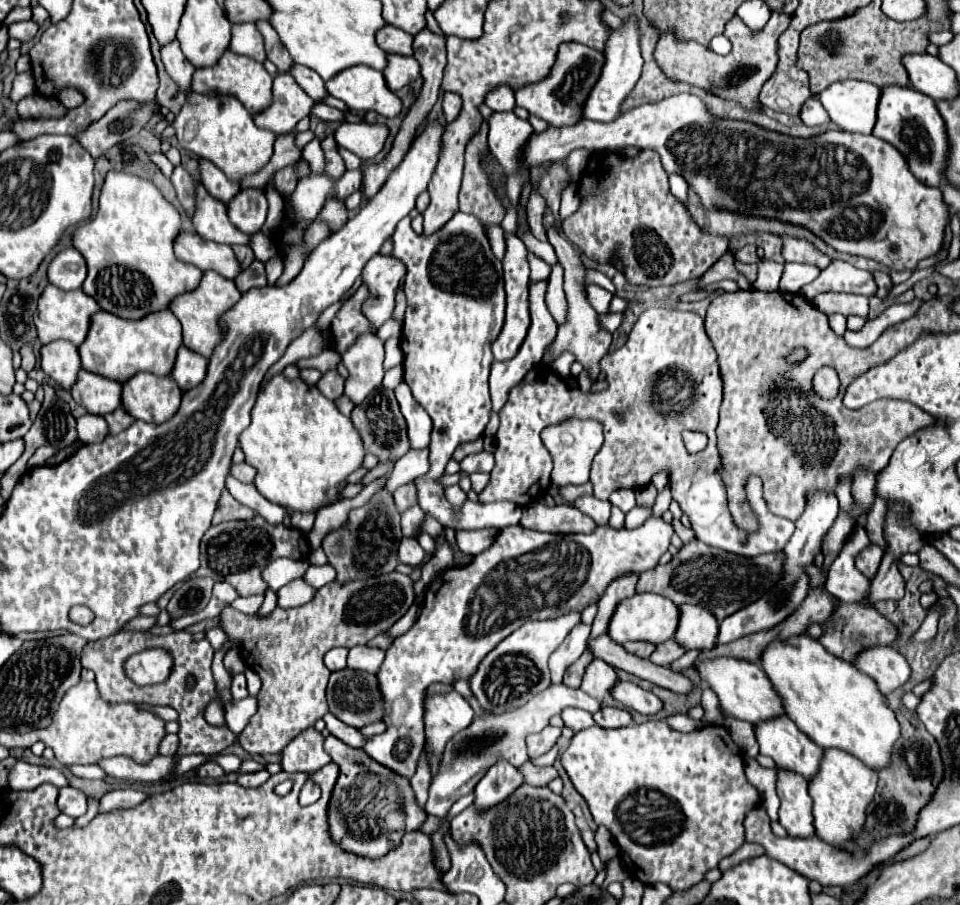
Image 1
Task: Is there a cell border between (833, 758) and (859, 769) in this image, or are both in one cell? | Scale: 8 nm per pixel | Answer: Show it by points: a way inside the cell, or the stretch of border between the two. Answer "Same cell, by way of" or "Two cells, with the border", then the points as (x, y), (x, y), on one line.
Same cell, by way of (846, 767)

